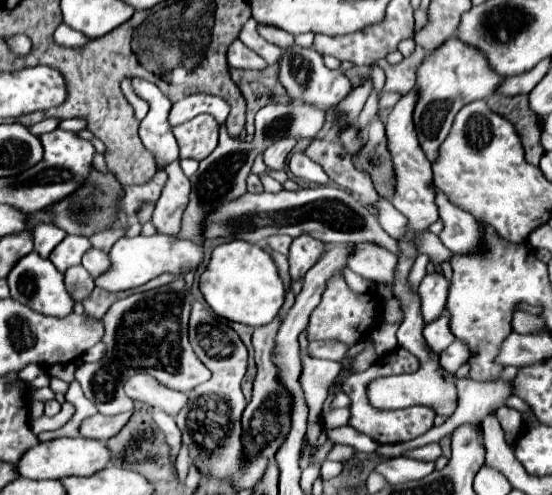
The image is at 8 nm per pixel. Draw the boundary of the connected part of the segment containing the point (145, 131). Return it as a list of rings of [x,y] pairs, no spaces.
[[[134,77],[132,87],[134,87],[134,93],[150,105],[148,115],[140,123],[140,139],[144,147],[154,155],[158,171],[162,171],[166,165],[180,159],[178,145],[172,135],[172,127],[168,125],[168,119],[166,119],[172,103],[168,101],[168,97],[162,95],[162,91],[154,83]]]

